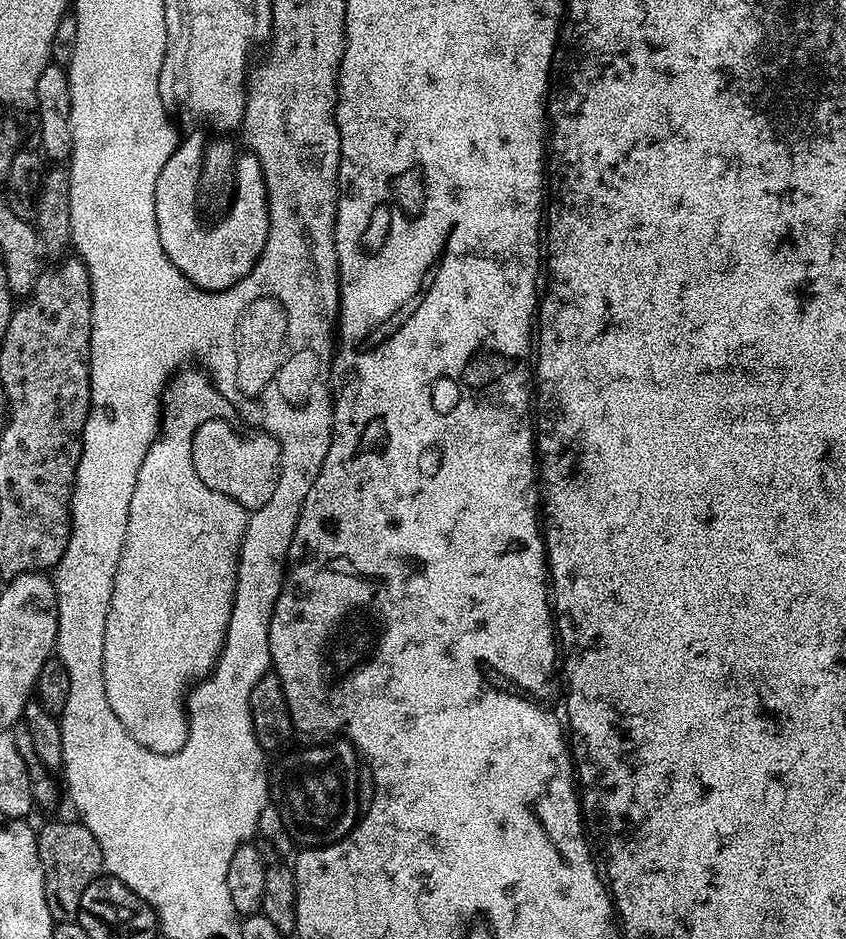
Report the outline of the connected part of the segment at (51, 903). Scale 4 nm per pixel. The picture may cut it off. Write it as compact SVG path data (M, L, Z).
M52 820L36 832L36 853L44 875L44 893L48 903L48 913L53 921L71 920L79 913L82 894L90 882L101 875L104 868L102 850L82 822L72 820Z

